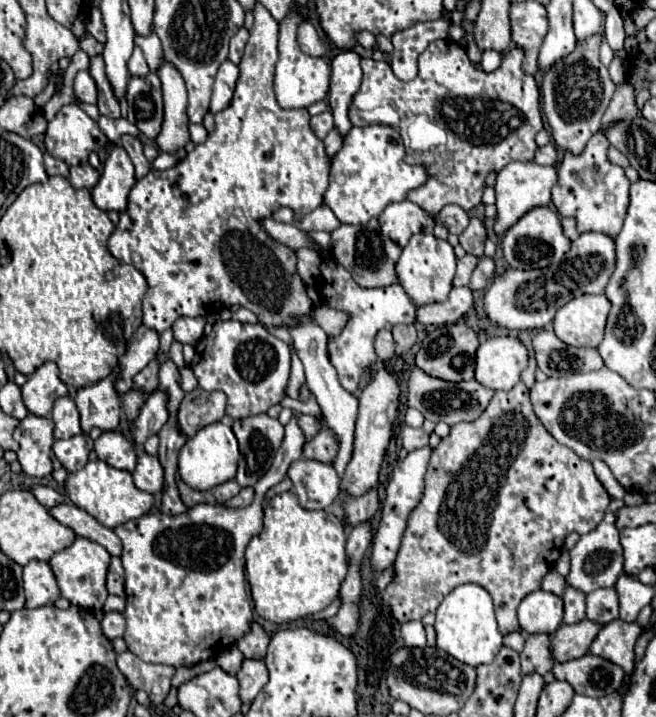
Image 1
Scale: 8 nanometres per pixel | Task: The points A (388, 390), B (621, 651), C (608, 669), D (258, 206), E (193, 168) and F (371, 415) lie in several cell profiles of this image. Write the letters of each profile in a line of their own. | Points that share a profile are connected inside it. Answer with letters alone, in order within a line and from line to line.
A F
B
C
D E

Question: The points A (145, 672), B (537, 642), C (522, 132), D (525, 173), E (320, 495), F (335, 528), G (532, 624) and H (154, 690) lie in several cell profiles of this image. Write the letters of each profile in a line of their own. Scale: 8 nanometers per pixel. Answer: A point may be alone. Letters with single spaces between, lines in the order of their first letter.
A H
B
C
D
E
F
G

